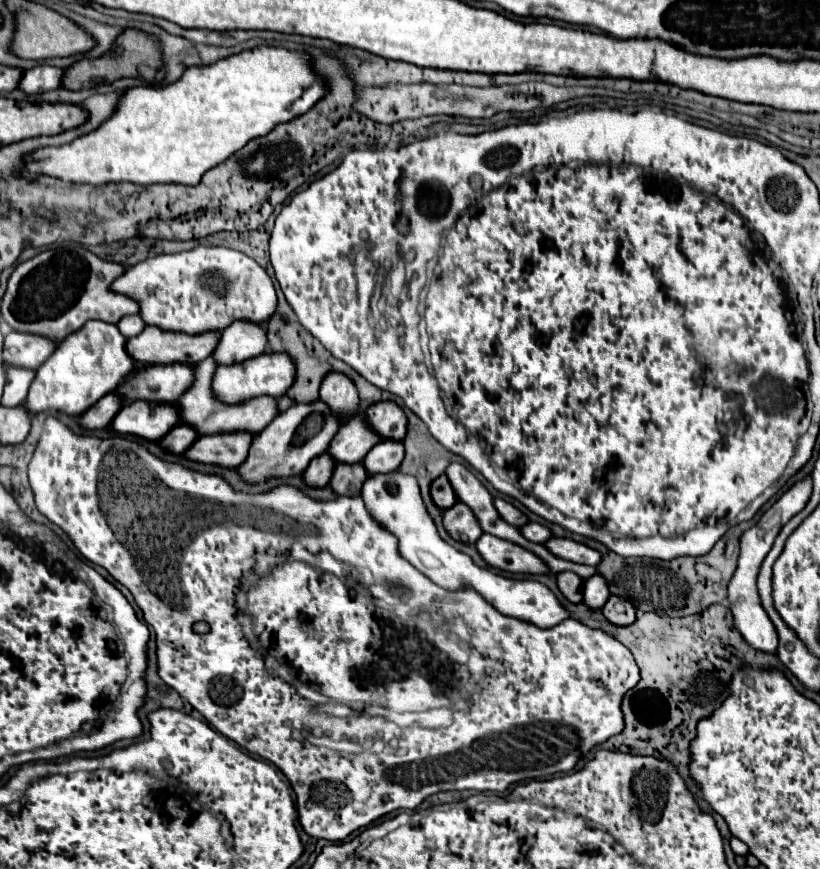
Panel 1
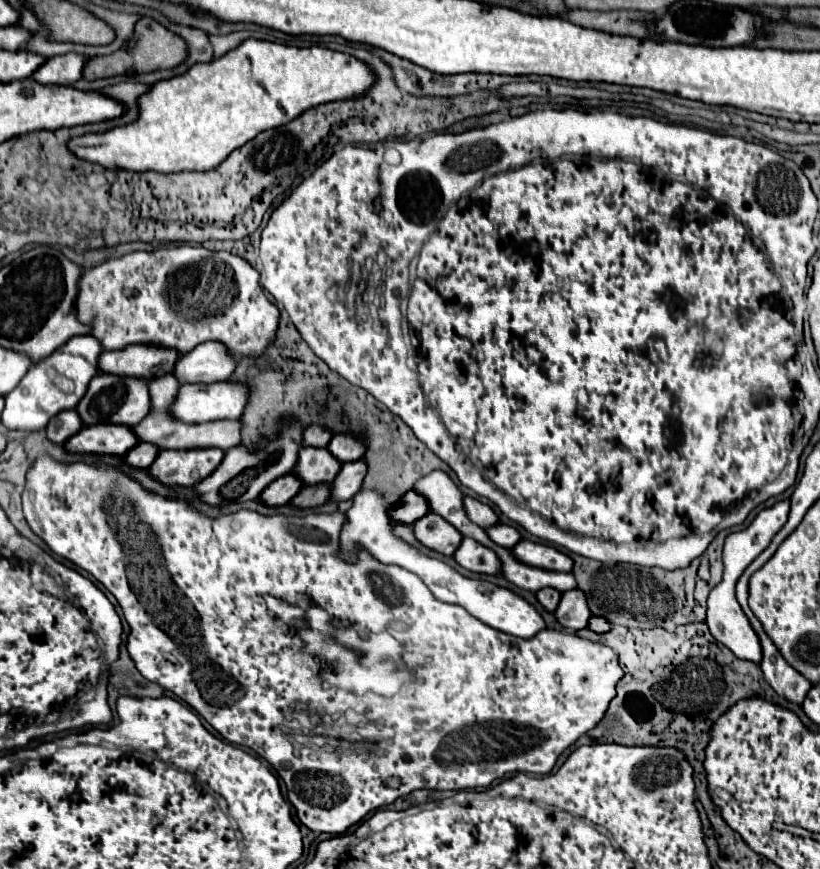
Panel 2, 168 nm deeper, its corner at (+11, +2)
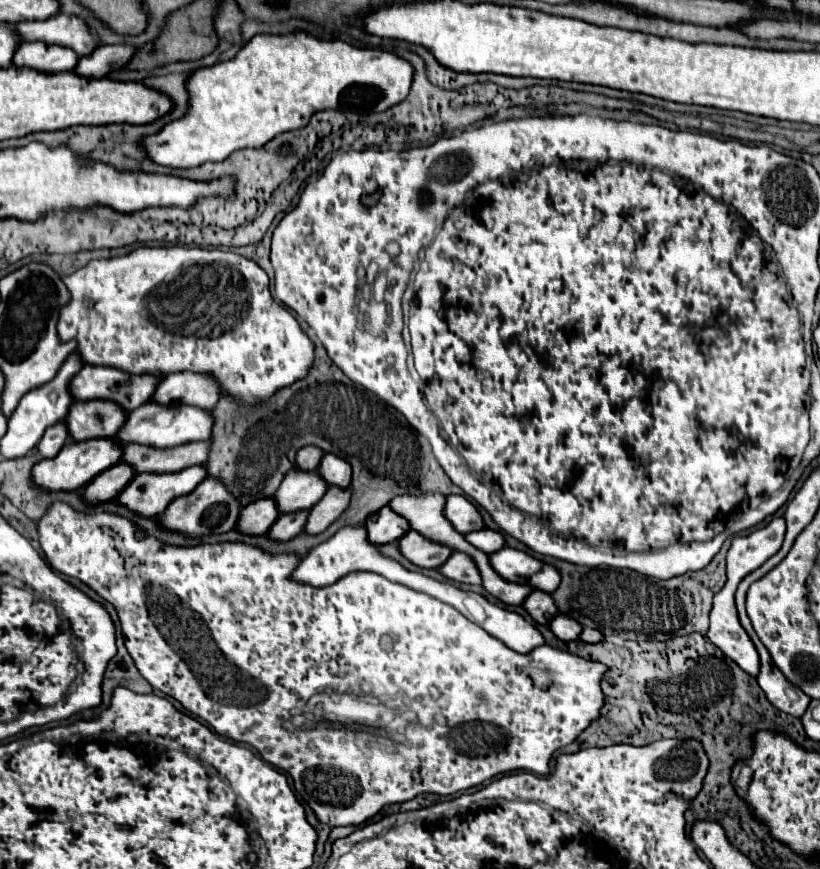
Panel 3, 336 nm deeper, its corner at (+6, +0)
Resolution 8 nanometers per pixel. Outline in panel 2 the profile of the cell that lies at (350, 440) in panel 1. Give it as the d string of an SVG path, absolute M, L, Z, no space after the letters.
M301 448L297 464L293 466L293 474L301 480L303 486L331 482L337 476L341 464L329 454L327 448Z

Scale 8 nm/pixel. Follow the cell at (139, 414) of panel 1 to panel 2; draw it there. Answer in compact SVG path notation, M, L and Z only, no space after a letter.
M87 426L65 442L69 454L93 454L93 456L121 456L137 444L129 426Z

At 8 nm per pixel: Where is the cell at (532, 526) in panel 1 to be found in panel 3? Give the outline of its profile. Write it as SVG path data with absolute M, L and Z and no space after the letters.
M488 528L466 534L466 540L470 540L470 544L484 550L486 554L492 554L492 552L498 552L500 548L504 548L504 536L496 530L488 530Z

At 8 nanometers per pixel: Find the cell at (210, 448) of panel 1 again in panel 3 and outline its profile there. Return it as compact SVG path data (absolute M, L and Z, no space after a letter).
M204 464L184 468L180 472L142 472L134 476L132 484L120 494L120 502L134 512L144 516L156 516L166 510L166 506L182 496L192 492L208 476Z

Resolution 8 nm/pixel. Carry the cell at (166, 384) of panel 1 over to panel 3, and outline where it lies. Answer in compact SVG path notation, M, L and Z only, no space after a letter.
M76 400L66 416L66 426L72 440L90 440L98 436L114 438L120 432L120 428L126 424L126 416L128 416L126 410L114 400L84 400L84 402Z

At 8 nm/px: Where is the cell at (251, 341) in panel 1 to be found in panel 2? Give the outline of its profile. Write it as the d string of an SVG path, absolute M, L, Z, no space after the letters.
M205 342L175 362L173 376L179 384L225 382L235 370L235 358L221 342Z

